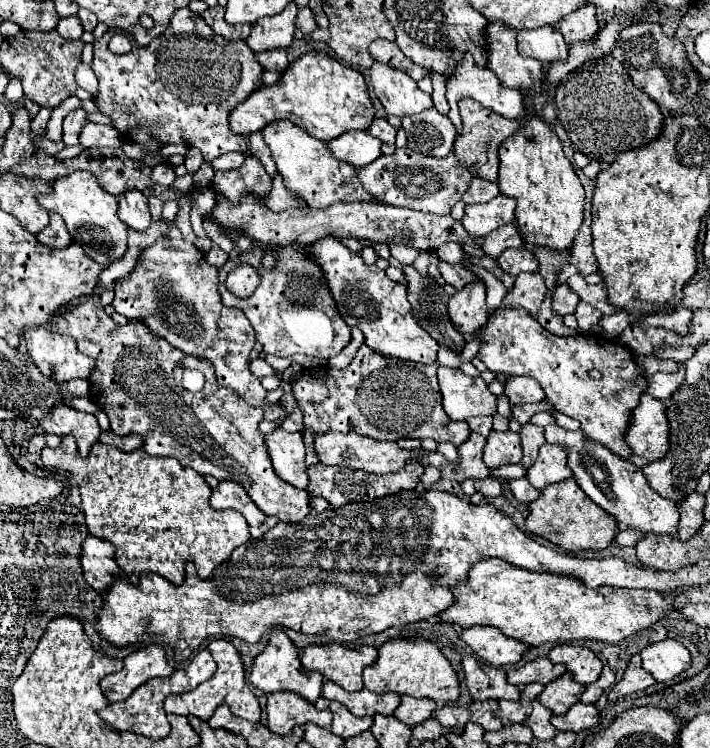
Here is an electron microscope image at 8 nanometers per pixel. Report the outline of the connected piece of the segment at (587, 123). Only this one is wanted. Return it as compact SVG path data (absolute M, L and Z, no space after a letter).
M605 54L605 58L583 62L577 70L567 74L557 84L555 104L559 108L559 122L573 146L591 160L605 164L613 164L625 150L653 142L661 134L665 120L661 108L633 86L621 62L609 54Z

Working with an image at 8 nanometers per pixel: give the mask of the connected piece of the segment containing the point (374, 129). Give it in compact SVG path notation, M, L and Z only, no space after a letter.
M375 118L367 132L371 136L377 136L379 140L383 140L383 154L393 154L395 152L395 134L397 134L397 130L385 118Z

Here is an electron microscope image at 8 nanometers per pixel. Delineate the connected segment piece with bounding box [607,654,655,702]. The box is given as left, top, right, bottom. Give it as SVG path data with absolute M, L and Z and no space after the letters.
M635 654L631 660L629 660L629 666L625 670L625 676L621 682L617 682L611 690L609 690L609 700L615 702L619 700L621 696L629 696L629 694L635 694L635 692L641 692L645 688L649 688L653 684L653 676L649 676L643 668L641 668L641 656Z

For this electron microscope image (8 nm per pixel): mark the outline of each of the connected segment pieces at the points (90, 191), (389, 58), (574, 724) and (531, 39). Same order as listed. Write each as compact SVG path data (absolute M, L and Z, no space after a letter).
M73 172L65 178L55 180L53 192L47 198L41 196L37 200L43 208L47 208L49 212L57 212L65 220L73 240L81 244L85 248L85 254L99 266L107 268L109 264L125 256L129 226L117 216L117 198L105 192L91 172Z
M387 40L371 42L369 54L373 56L375 62L389 64L391 68L403 70L405 74L409 74L409 76L411 76L413 80L417 80L417 82L427 76L427 70L421 68L421 66L415 66L413 62L409 62L409 58L405 58L405 54L401 54L401 50L399 50L399 46L397 46L395 42L387 42Z
M577 702L571 706L571 710L565 716L553 716L551 724L557 730L569 730L569 732L581 732L581 730L591 730L599 724L599 712L593 704L583 704Z
M541 26L535 30L517 32L517 52L521 56L541 60L543 64L553 64L567 58L569 46L553 26Z

